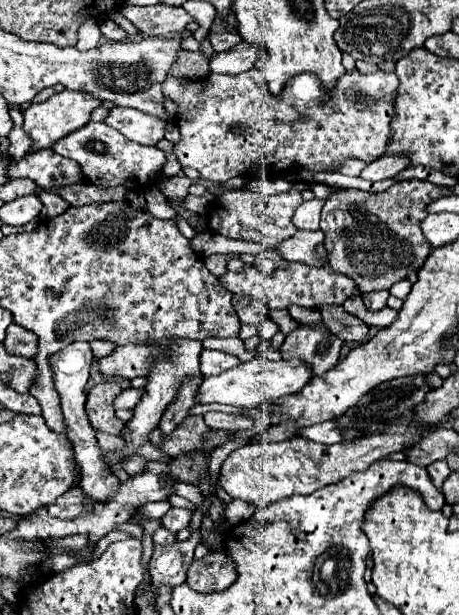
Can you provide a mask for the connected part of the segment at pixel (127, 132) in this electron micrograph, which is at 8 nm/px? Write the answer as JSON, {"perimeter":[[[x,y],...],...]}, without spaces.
{"perimeter":[[[118,106],[110,110],[104,122],[142,146],[156,146],[164,138],[166,128],[166,124],[160,118],[152,118],[134,108],[118,108]]]}

